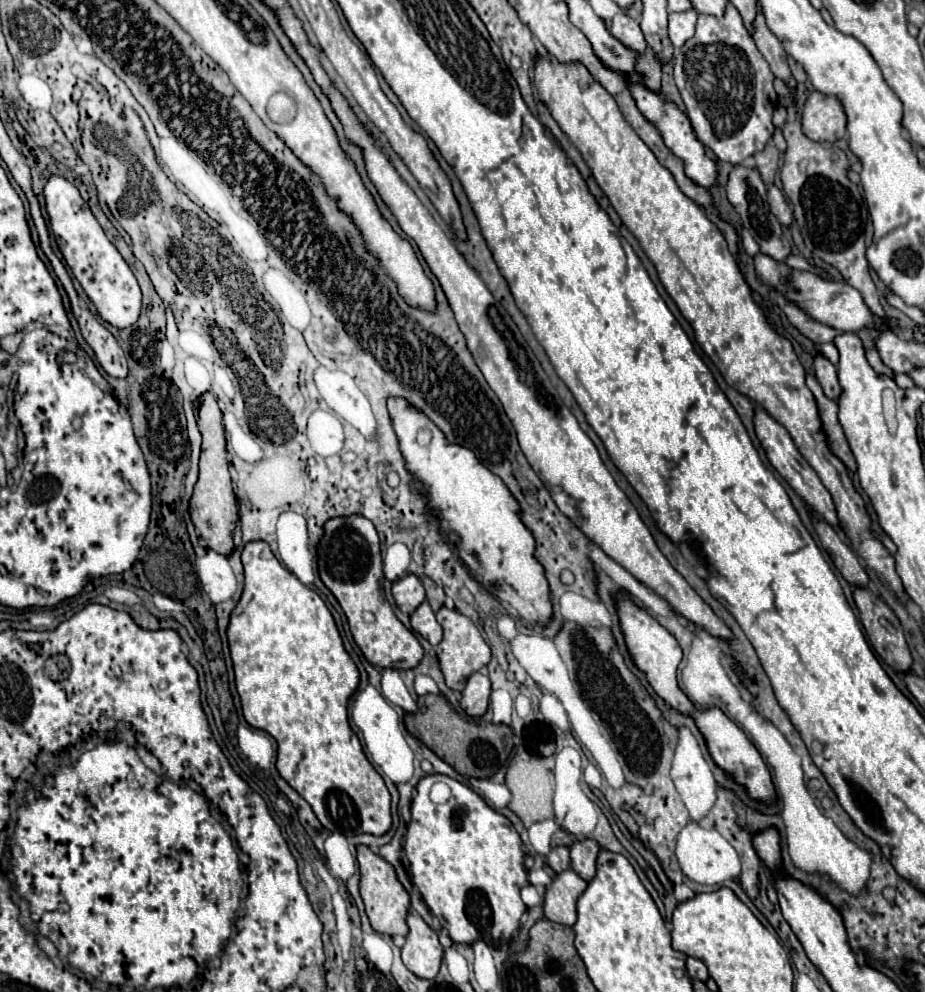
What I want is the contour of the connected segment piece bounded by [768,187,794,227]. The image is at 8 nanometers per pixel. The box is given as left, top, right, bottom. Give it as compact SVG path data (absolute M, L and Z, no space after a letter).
M772 187L772 189L768 191L768 203L770 203L772 213L778 217L778 221L780 221L782 225L790 227L792 221L794 221L794 217L792 217L792 211L790 211L790 207L786 205L786 199L784 199L784 195L782 195L782 191L780 191L778 187Z

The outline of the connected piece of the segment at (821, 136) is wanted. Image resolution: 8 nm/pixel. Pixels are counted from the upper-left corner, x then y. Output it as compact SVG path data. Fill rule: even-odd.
M814 91L802 111L804 135L818 143L834 143L846 135L846 113L834 95Z

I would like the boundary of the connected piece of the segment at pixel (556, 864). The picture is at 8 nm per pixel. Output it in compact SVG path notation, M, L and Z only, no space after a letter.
M554 847L550 851L550 855L546 857L546 863L550 865L552 871L556 873L562 873L564 869L570 867L570 853L568 853L568 847Z

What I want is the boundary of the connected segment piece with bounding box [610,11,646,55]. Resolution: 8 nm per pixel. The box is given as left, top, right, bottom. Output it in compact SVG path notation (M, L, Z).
M618 11L618 13L612 17L610 33L612 33L618 41L622 41L626 47L638 51L640 55L644 53L644 49L646 49L646 41L644 41L642 29L640 29L640 25L638 25L632 17L628 17L626 13Z

